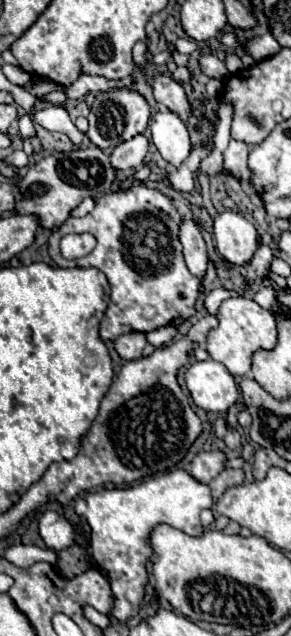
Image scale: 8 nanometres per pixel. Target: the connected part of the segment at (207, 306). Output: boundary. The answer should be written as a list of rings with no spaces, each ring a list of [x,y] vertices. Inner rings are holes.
[[[214,288],[210,294],[206,294],[204,298],[204,310],[208,314],[214,314],[216,308],[220,306],[222,300],[226,300],[228,296],[238,296],[238,292],[232,292],[232,290],[224,290],[224,288]]]

